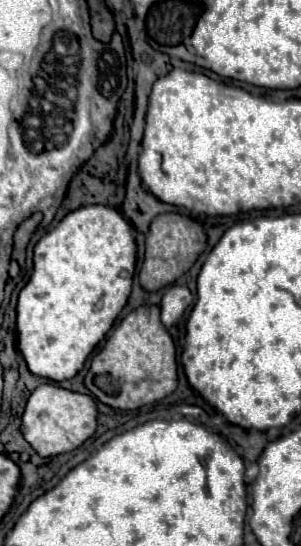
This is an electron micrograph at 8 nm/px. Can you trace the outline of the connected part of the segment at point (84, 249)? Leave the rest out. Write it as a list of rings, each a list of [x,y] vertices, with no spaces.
[[[85,205],[67,213],[61,223],[39,239],[33,251],[33,275],[17,301],[17,345],[31,373],[51,381],[75,377],[91,351],[104,340],[125,307],[135,273],[135,237],[131,223],[105,205]]]

